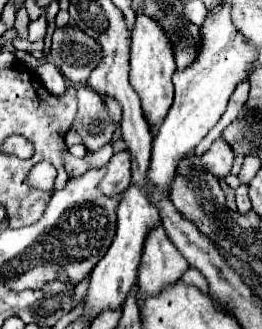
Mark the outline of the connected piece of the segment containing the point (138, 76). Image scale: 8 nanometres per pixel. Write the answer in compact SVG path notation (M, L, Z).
M136 18L136 26L132 32L132 46L130 46L130 84L140 96L142 112L150 128L158 128L172 106L174 72L176 72L176 64L172 52L168 50L168 38L160 34L160 26L156 26L150 18Z

